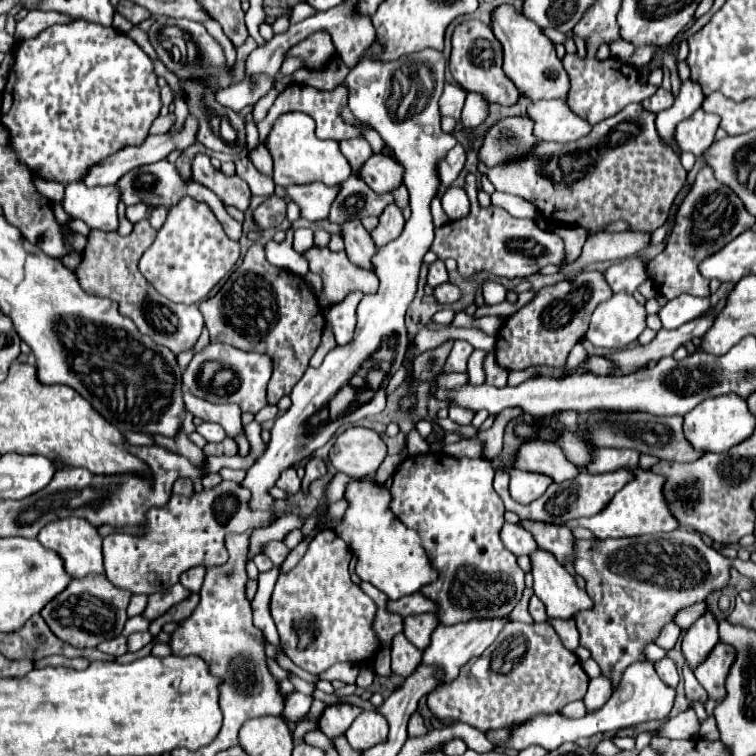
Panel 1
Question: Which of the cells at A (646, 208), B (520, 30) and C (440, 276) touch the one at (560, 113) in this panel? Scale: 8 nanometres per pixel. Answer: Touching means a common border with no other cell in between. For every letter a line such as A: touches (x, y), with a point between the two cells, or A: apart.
A: touches (567, 142)
B: touches (547, 99)
C: apart

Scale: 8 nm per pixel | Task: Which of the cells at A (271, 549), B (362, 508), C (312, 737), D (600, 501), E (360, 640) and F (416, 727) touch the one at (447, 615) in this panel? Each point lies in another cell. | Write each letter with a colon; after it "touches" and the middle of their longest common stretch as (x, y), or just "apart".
A: apart
B: touches (417, 533)
C: apart
D: touches (496, 492)
E: apart
F: apart

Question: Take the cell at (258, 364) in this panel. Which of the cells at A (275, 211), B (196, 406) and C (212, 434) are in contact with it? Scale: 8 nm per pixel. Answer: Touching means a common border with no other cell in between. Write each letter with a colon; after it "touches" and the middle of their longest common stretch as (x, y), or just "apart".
A: apart
B: touches (212, 402)
C: apart

